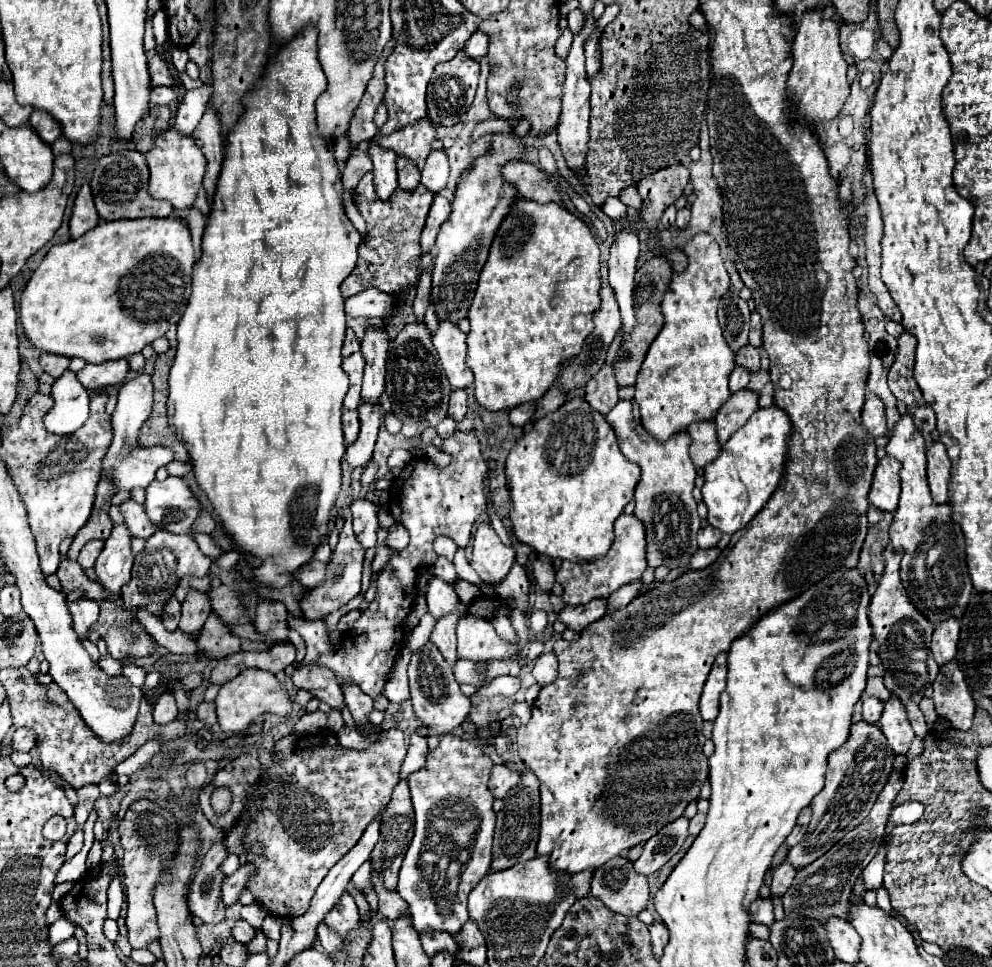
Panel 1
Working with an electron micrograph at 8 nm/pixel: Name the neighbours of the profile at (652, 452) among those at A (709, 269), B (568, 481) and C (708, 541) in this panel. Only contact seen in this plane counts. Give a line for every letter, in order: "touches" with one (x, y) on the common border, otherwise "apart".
A: touches (655, 438)
B: touches (624, 455)
C: touches (696, 540)

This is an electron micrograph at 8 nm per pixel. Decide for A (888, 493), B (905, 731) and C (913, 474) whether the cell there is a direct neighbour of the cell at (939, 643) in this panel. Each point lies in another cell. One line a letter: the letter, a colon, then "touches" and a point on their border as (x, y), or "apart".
A: apart
B: apart
C: touches (945, 619)

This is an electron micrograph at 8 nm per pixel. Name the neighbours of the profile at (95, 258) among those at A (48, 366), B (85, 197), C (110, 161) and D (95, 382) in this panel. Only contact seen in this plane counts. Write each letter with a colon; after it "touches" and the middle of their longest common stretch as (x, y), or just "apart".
A: touches (57, 354)
B: touches (86, 231)
C: touches (137, 218)
D: touches (106, 361)

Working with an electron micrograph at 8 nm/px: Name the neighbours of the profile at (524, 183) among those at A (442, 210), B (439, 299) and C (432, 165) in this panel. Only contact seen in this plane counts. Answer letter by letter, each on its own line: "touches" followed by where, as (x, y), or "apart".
A: apart
B: touches (505, 179)
C: apart

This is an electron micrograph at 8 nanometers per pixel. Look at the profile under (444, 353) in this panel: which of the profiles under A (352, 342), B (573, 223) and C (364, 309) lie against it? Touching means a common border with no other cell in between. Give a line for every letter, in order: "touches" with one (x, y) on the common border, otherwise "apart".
A: apart
B: touches (467, 362)
C: apart

